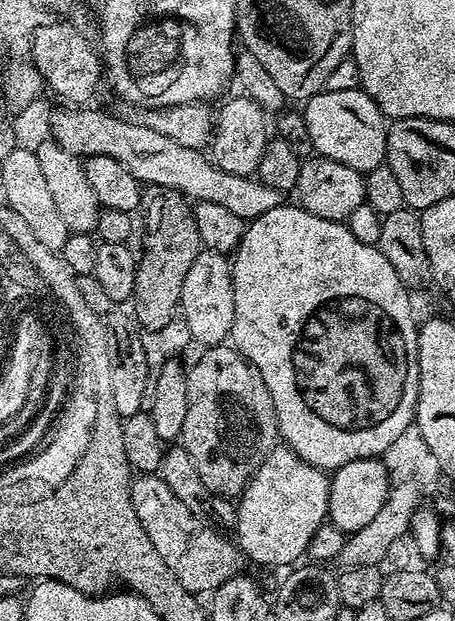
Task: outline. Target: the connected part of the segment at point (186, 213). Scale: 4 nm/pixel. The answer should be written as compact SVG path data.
M157 190L149 199L147 196L143 211L144 252L141 250L138 255L136 284L130 303L131 306L136 306L134 315L139 326L155 329L164 327L177 318L182 281L186 281L186 273L190 273L190 265L194 265L202 244L193 208L180 192Z

